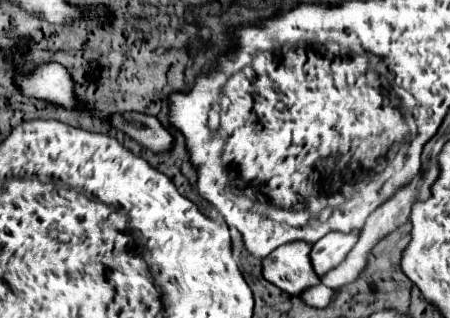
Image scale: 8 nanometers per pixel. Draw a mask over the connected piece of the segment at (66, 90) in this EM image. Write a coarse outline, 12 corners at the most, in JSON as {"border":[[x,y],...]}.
{"border":[[46,63],[18,77],[24,95],[74,109],[72,77]]}

